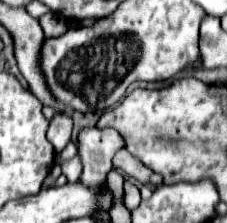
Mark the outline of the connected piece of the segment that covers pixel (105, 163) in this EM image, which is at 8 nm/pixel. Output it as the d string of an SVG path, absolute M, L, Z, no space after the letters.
M84 128L78 136L78 142L78 154L84 164L80 182L86 186L98 186L106 182L106 174L112 170L112 156L124 146L124 138L112 128Z

